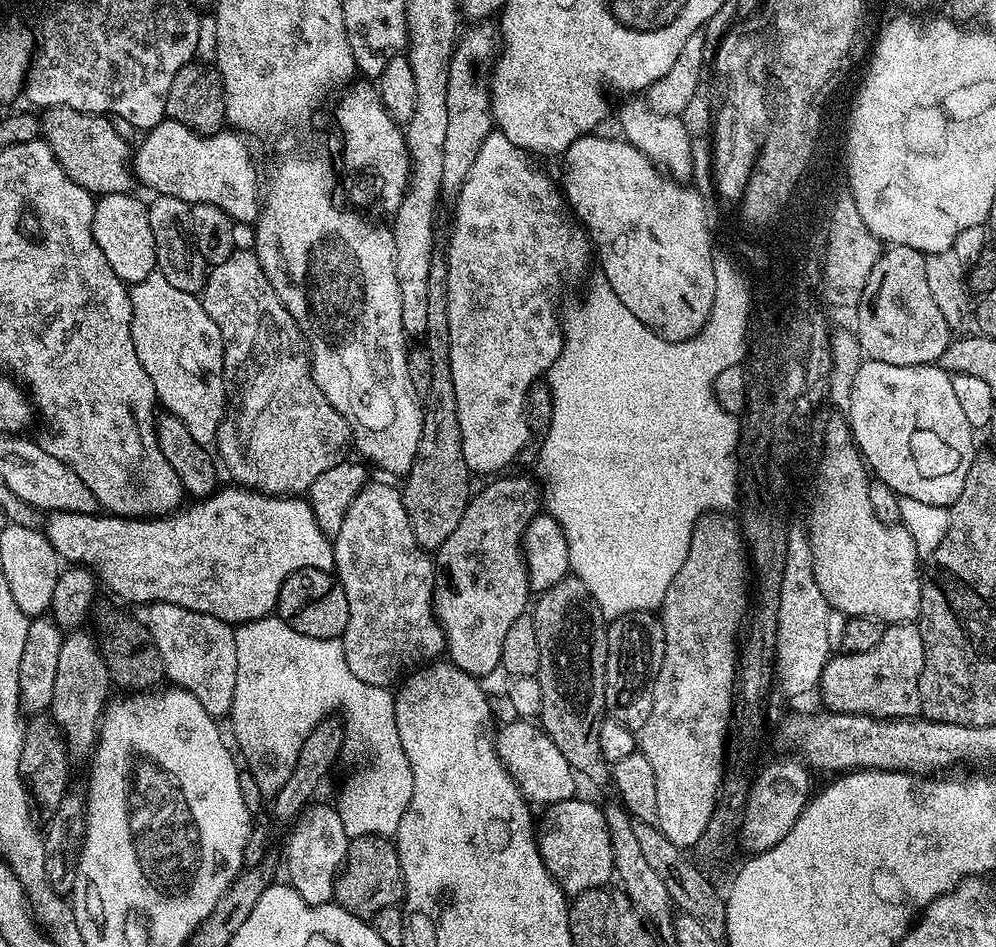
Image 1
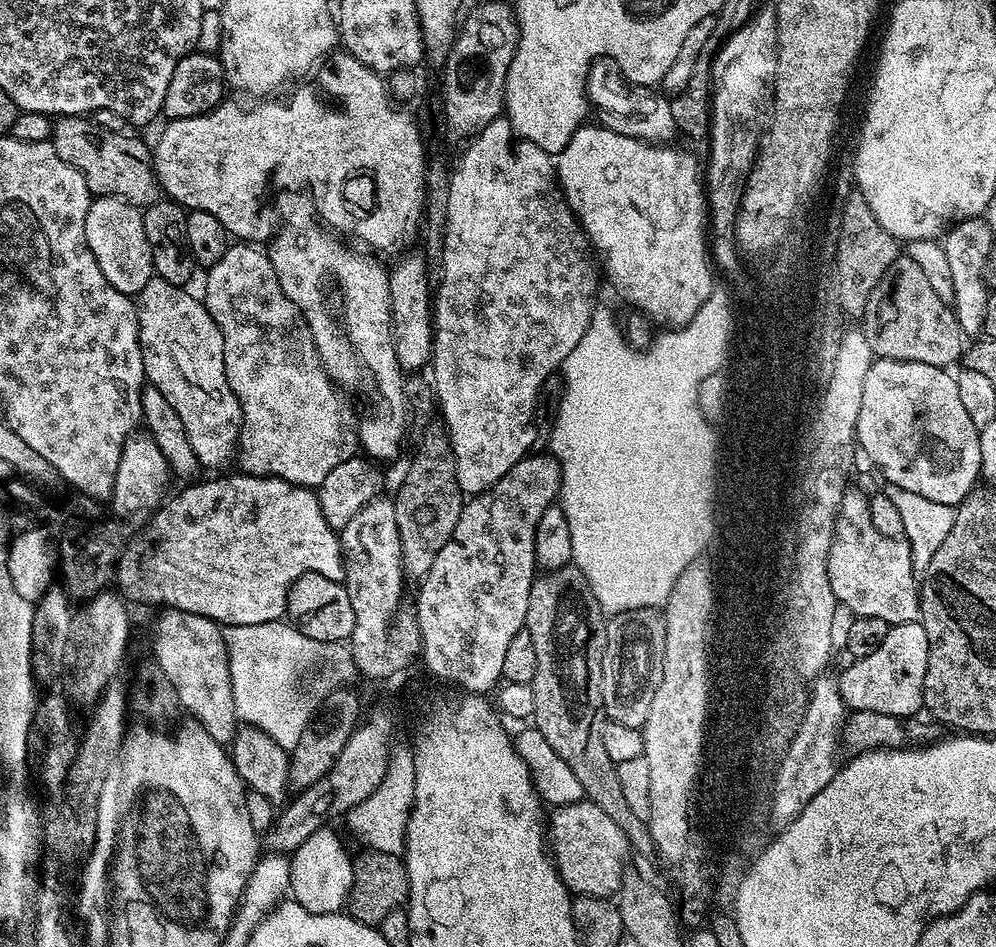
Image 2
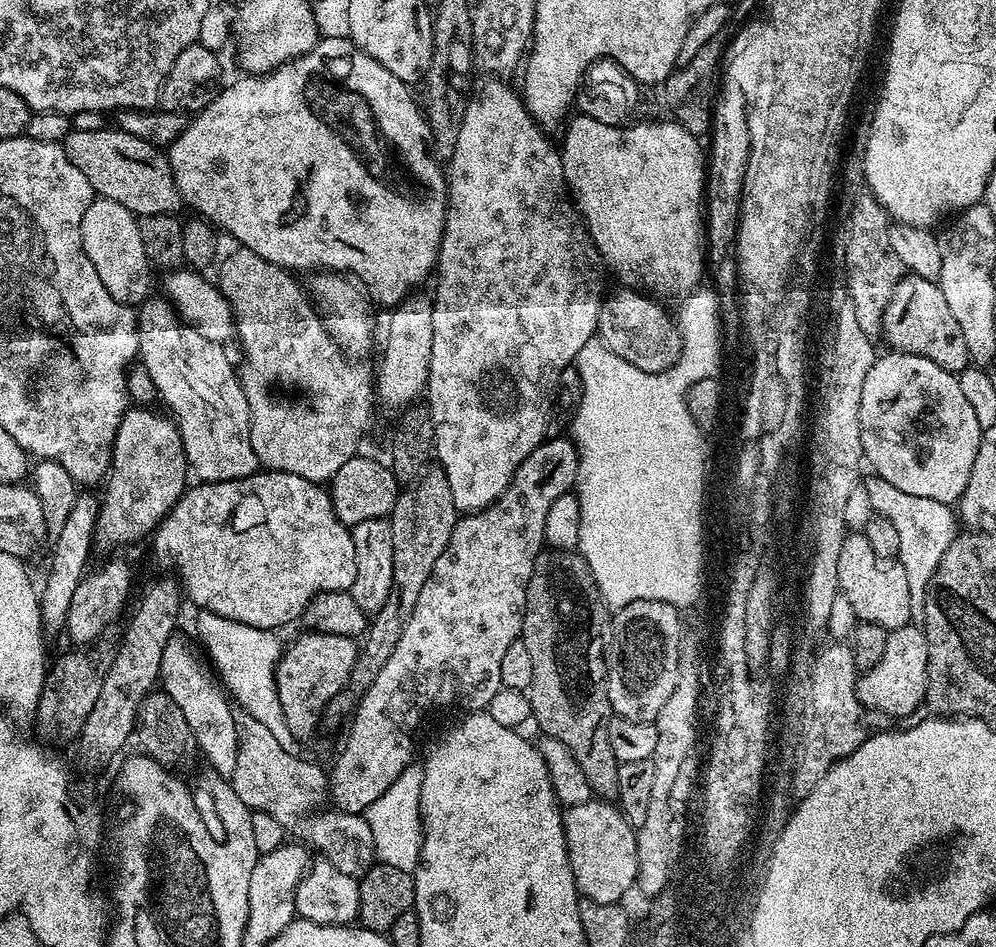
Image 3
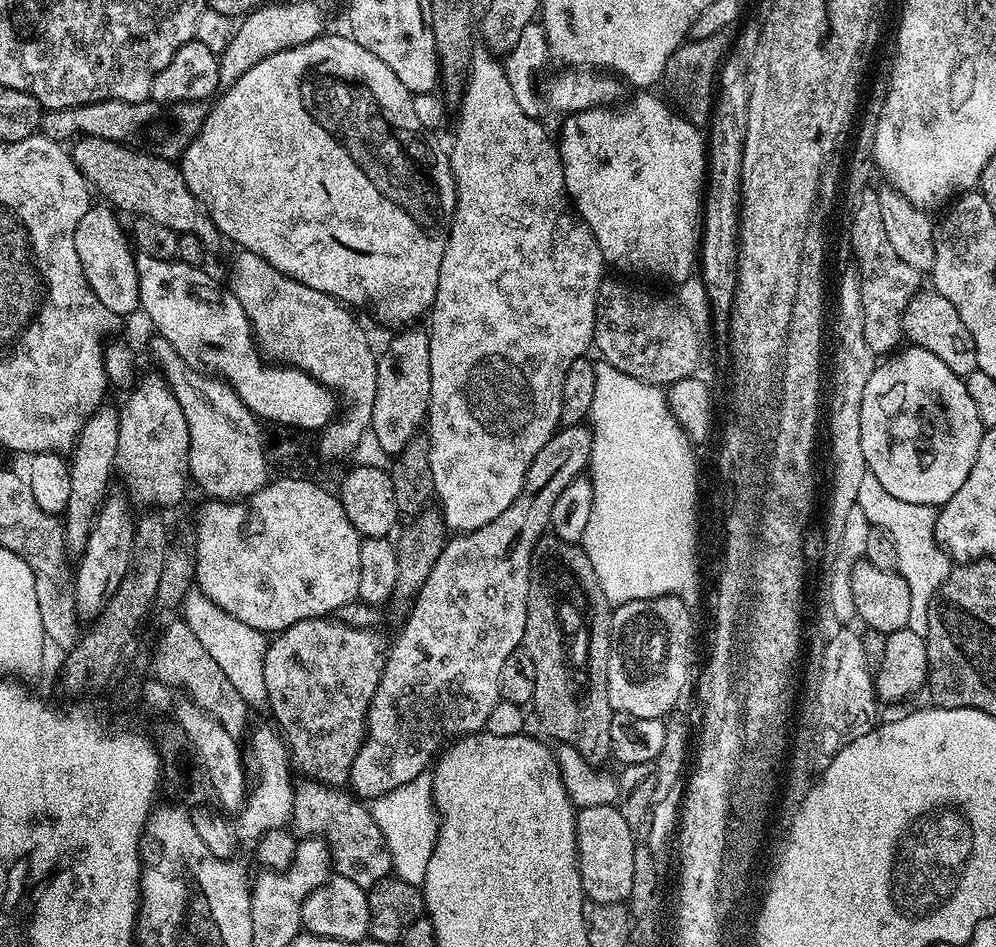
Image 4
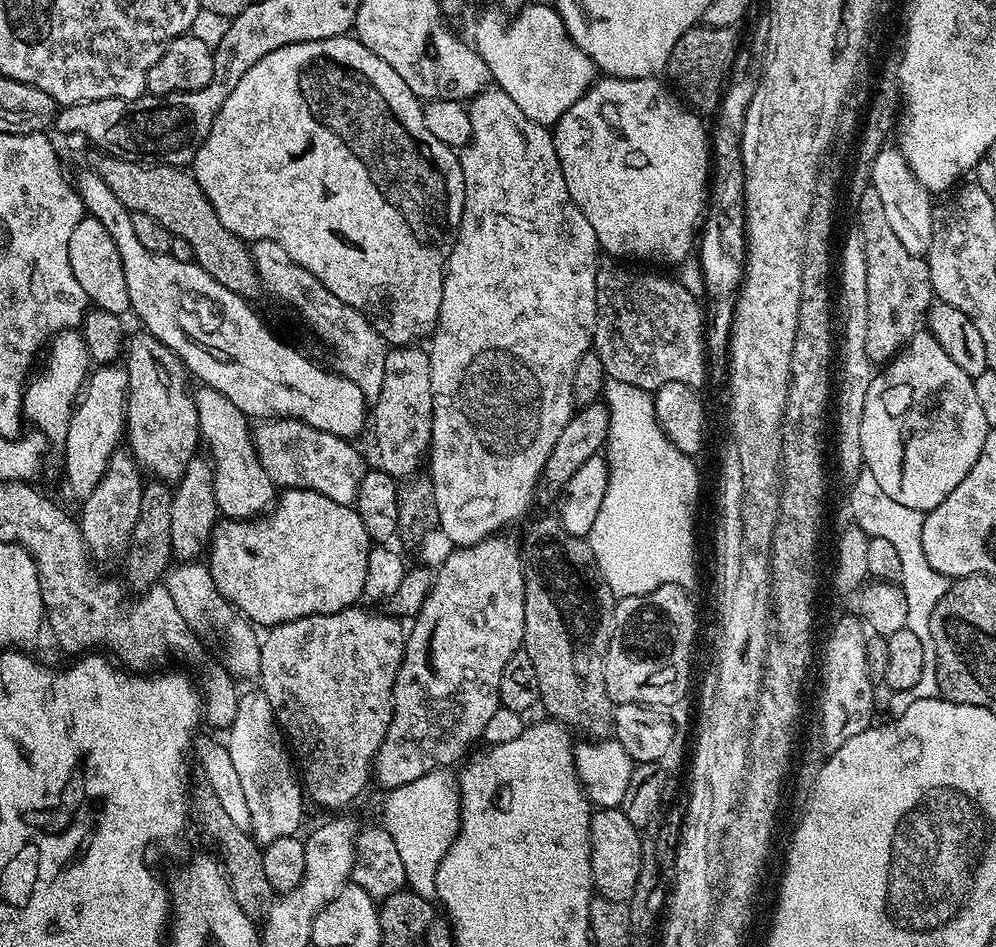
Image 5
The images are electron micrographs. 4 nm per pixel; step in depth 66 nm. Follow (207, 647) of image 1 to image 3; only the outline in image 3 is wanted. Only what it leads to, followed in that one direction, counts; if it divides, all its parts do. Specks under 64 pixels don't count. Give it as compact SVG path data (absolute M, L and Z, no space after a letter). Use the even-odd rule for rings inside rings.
M176 636L168 641L163 650L159 681L162 690L170 694L170 698L174 699L179 710L185 715L186 722L189 723L191 732L195 736L197 749L203 757L206 756L213 768L211 771L219 777L230 778L234 772L235 759L237 758L237 730L234 727L234 710L223 685L215 677L213 671L206 664L205 666L200 664L191 648L186 646L179 636Z

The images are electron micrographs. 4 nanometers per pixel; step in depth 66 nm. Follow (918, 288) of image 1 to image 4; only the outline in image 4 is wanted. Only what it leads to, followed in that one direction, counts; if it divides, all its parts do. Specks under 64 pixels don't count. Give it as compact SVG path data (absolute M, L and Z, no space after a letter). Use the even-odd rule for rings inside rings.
M935 290L917 292L902 314L900 327L903 339L908 340L909 345L930 350L930 354L942 358L942 362L946 362L946 366L950 366L950 370L954 370L954 374L961 378L966 378L971 372L977 371L978 354L974 354L974 338L970 338L970 330L966 330L966 322L958 318L958 310L954 310L950 298L946 298L940 292Z

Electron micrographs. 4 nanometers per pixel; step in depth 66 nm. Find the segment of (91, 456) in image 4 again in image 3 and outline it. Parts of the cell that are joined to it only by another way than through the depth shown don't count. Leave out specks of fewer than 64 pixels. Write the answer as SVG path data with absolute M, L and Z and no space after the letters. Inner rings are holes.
M84 490L77 495L74 507L71 508L70 515L66 517L66 523L62 525L62 534L55 536L53 544L56 545L52 548L52 565L48 568L44 589L41 587L38 592L40 627L48 634L65 631L64 623L66 614L70 610L70 602L74 599L74 590L78 590L78 582L84 577L89 567L88 554L93 553L92 539L95 523L98 521L101 497L91 496L88 492L91 491Z

